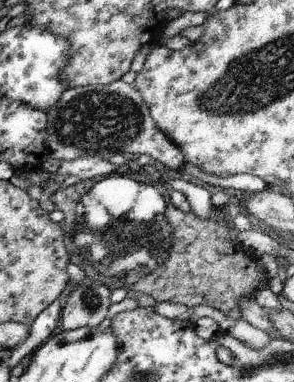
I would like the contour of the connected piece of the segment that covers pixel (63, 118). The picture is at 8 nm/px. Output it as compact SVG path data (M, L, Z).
M121 80L67 89L46 111L44 144L51 158L72 161L92 155L107 161L113 153L147 154L166 174L183 172L184 158L150 117L140 92Z

